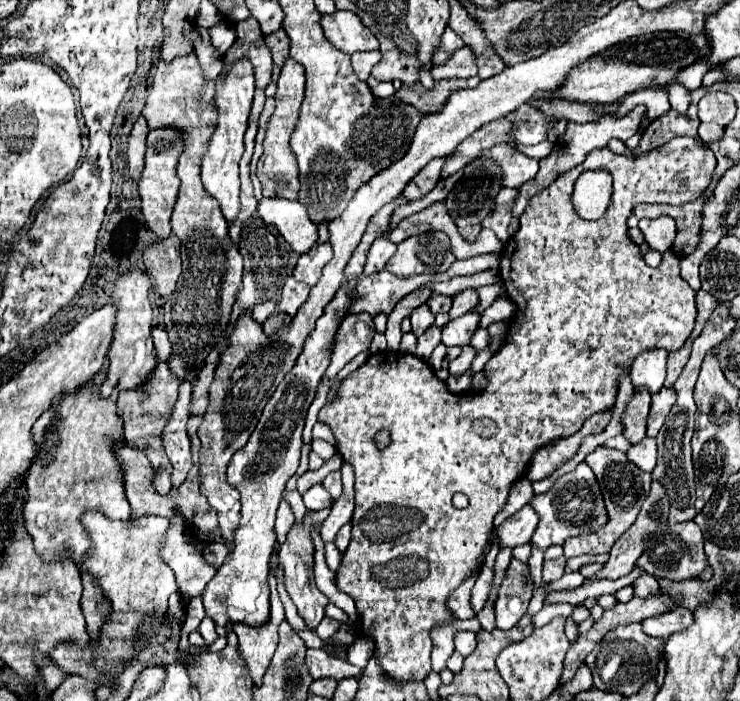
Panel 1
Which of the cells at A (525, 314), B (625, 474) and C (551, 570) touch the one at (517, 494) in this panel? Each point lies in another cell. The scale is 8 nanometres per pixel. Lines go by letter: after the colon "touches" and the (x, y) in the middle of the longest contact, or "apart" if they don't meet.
A: touches (505, 502)
B: apart
C: apart

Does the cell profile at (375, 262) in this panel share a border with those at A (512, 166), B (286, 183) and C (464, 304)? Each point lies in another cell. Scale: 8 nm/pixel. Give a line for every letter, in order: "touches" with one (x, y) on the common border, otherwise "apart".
A: apart
B: apart
C: apart

